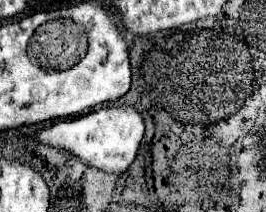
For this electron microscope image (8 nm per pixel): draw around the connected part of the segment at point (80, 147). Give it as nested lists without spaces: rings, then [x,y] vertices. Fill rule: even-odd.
[[[123,105],[123,107],[97,109],[97,111],[91,111],[89,115],[81,115],[71,121],[59,121],[53,127],[43,129],[37,135],[37,141],[71,151],[73,155],[87,161],[91,167],[99,167],[111,173],[123,173],[133,163],[139,151],[143,133],[145,133],[145,123],[141,113],[131,105]]]

